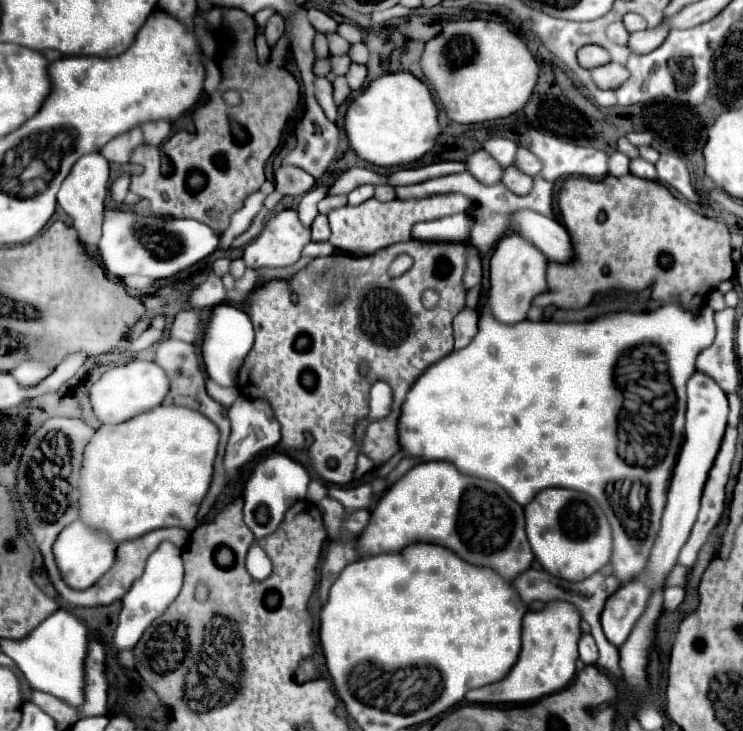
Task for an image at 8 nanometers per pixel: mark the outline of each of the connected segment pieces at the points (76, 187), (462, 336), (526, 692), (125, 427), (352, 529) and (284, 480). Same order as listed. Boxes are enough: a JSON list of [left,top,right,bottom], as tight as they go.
[[58,154,108,250],[454,308,476,350],[466,602,580,704],[80,406,220,544],[318,498,370,540],[242,452,312,538]]

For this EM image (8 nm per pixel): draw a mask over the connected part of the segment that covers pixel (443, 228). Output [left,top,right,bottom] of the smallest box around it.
[412,212,472,242]

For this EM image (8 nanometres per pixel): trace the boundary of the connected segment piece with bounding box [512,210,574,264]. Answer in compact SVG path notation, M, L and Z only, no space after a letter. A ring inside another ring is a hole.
M524 210L516 214L512 230L528 238L536 248L548 254L550 262L564 262L564 264L574 262L574 248L570 234L558 220Z

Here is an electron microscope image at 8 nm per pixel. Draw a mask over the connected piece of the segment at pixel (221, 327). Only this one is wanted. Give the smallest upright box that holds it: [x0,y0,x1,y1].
[202,304,254,386]

